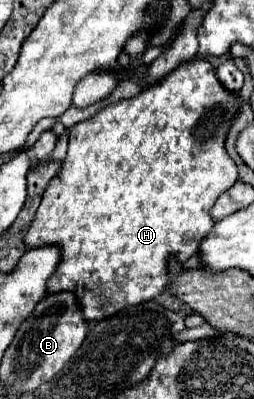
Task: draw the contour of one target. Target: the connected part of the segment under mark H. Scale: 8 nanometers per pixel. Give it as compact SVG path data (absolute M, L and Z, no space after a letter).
M188 60L188 62L182 62L176 70L172 70L160 84L140 92L134 98L110 104L108 108L100 110L90 120L78 122L76 126L72 126L68 154L62 162L62 168L48 182L42 202L30 224L30 230L24 236L24 244L28 248L40 248L40 246L58 246L60 248L60 262L56 266L56 272L52 274L52 278L46 284L48 292L50 294L74 292L74 296L78 298L78 302L82 306L82 316L88 322L98 322L98 320L110 318L110 316L118 314L124 306L136 306L140 302L148 302L148 300L156 298L158 294L162 294L162 290L168 286L170 258L176 258L178 262L186 262L190 256L194 256L198 252L198 246L200 246L204 234L208 234L208 230L212 230L212 226L214 226L214 220L210 218L210 208L214 206L218 196L224 194L238 180L238 168L230 160L228 152L224 150L224 138L228 134L230 122L236 116L236 112L238 112L238 98L218 82L212 64L206 60Z

